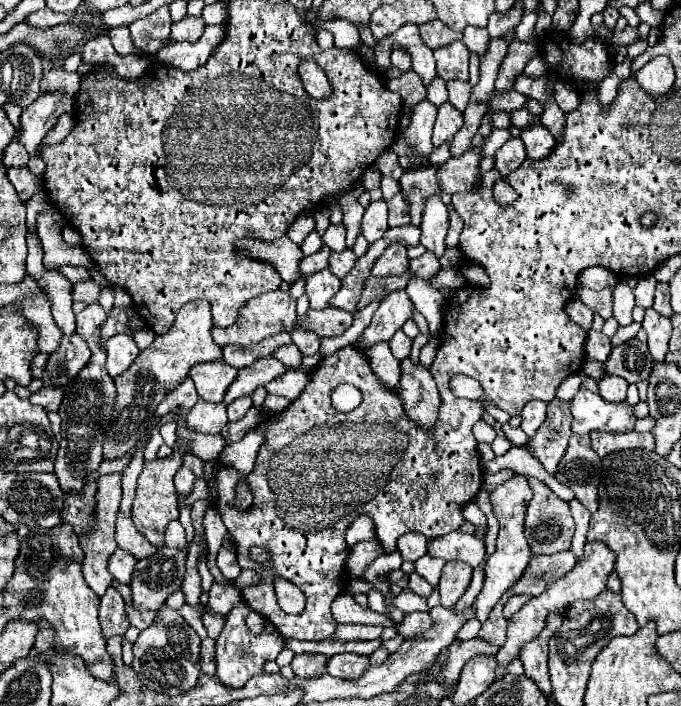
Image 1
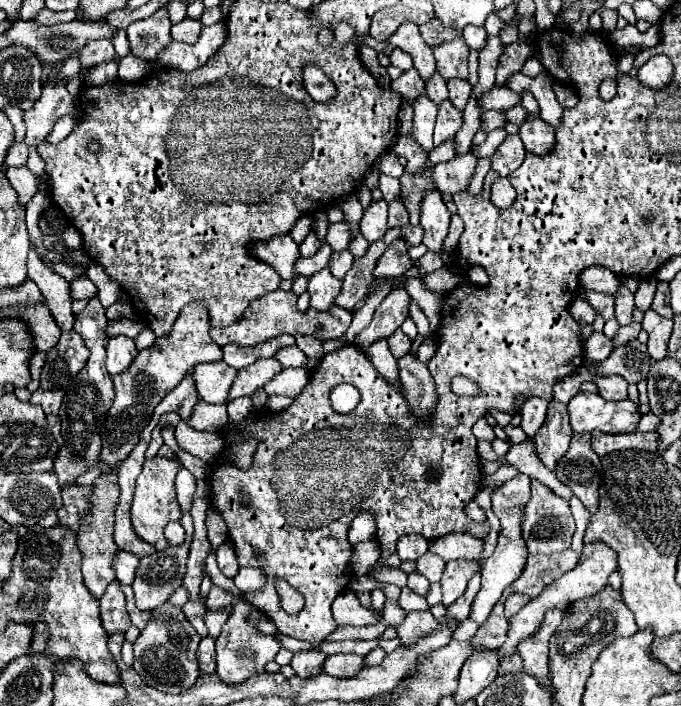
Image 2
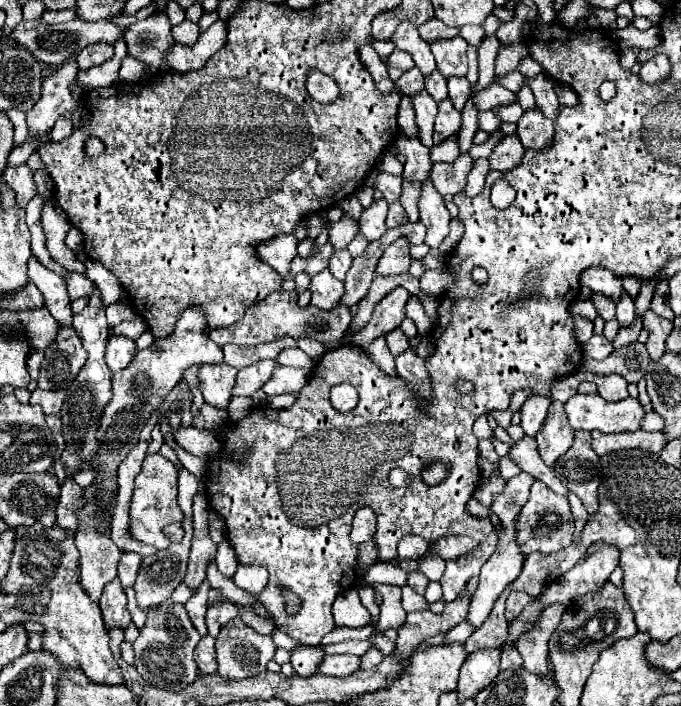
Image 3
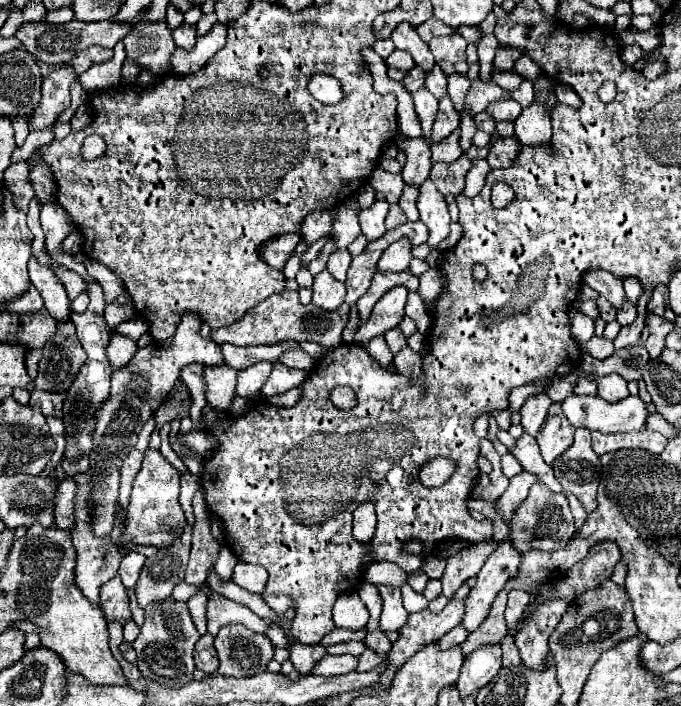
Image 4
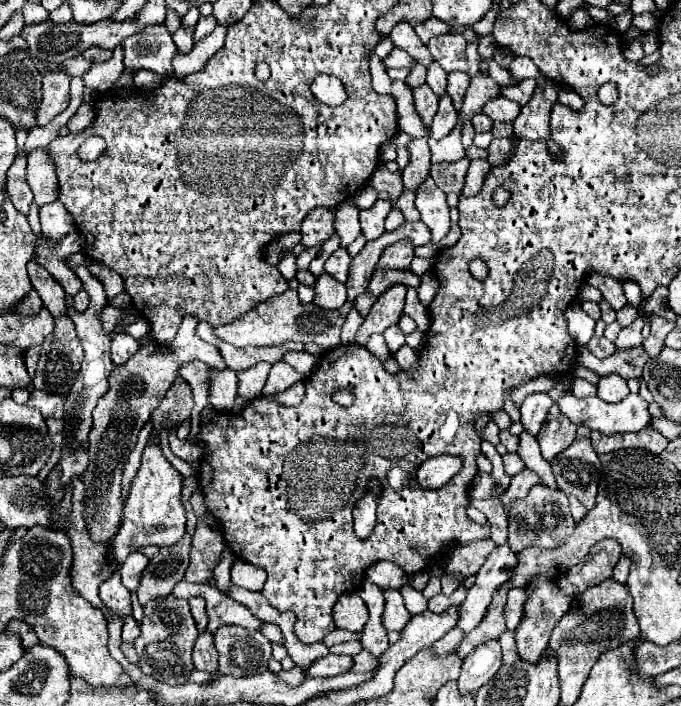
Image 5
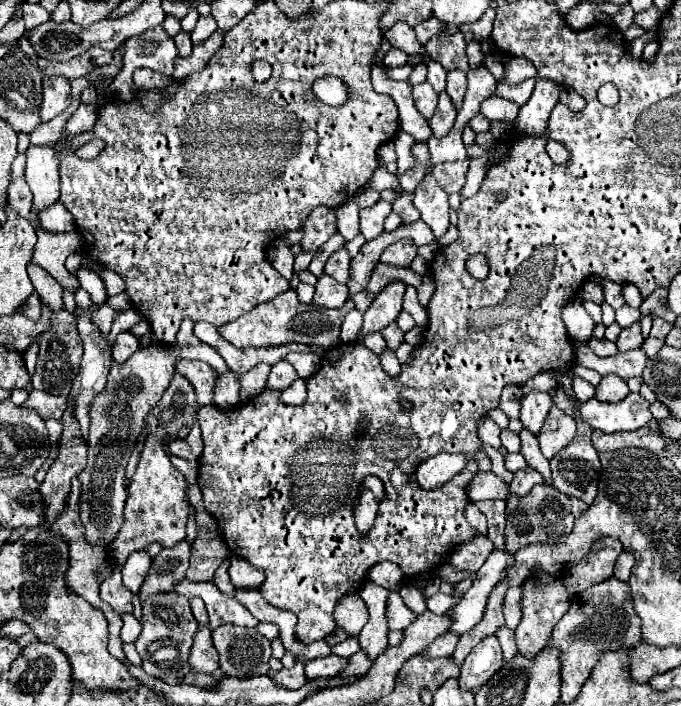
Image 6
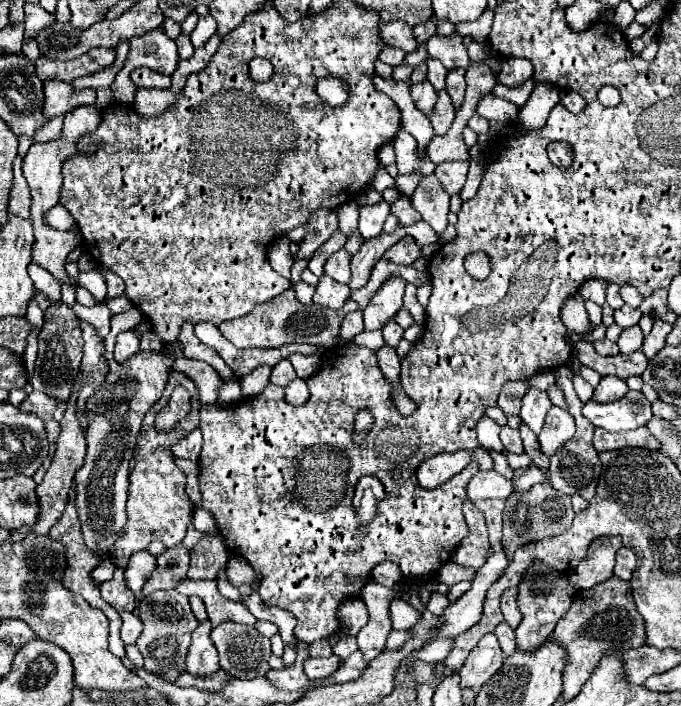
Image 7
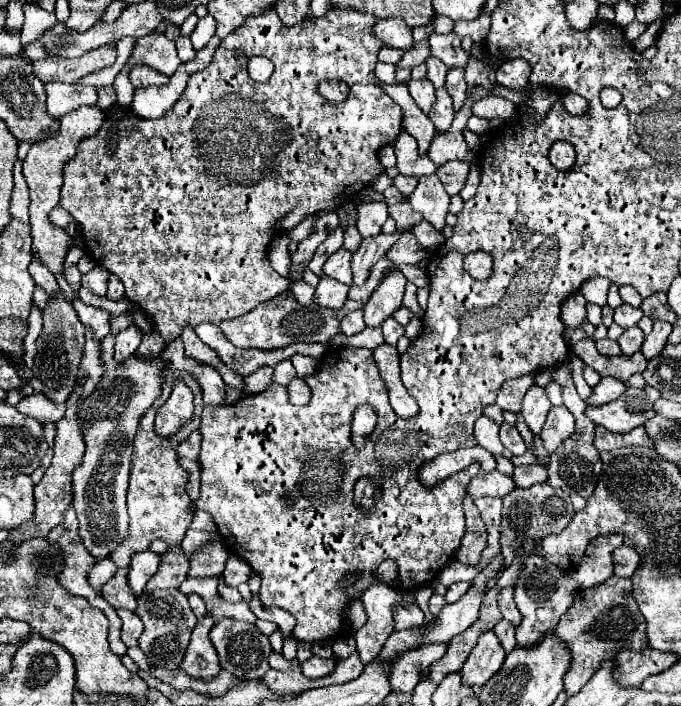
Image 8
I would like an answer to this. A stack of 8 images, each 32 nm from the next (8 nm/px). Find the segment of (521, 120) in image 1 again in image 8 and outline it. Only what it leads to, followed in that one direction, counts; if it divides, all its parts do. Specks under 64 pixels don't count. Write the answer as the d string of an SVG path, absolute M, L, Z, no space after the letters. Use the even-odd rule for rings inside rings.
M488 96L484 100L478 100L472 104L472 114L486 118L486 120L510 120L516 114L516 104L500 98L500 96Z

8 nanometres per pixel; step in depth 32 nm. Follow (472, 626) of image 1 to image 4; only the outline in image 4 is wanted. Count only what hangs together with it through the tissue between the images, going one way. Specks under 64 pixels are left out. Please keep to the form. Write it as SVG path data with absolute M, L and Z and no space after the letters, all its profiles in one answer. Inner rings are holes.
M456 626L456 628L452 628L448 634L444 634L444 636L436 642L436 646L438 646L438 648L460 646L460 644L466 640L466 636L468 636L468 632L466 632L462 626Z

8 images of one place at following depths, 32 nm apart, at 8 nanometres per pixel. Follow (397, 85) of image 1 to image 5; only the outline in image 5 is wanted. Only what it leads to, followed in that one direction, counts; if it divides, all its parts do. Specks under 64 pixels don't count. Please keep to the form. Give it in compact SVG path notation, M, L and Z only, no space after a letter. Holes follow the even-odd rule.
M414 64L410 76L406 78L406 84L408 84L410 88L416 88L416 86L424 84L424 80L426 80L426 68L424 68L422 64Z

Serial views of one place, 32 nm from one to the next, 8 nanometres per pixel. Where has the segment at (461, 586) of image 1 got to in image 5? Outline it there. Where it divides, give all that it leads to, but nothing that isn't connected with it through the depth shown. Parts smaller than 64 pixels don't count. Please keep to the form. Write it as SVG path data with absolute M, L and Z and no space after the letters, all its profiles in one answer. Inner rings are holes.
M490 538L474 540L472 544L466 546L456 546L450 556L448 556L448 566L446 572L441 577L442 592L450 596L462 582L462 578L476 574L480 566L486 562L488 554L496 548L496 544Z

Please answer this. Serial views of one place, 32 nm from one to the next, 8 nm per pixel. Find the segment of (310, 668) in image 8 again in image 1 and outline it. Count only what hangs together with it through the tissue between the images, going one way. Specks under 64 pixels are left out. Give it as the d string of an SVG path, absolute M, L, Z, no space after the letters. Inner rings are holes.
M336 654L328 660L326 672L334 678L344 678L352 680L358 678L366 668L368 668L368 656L358 656L358 654Z

